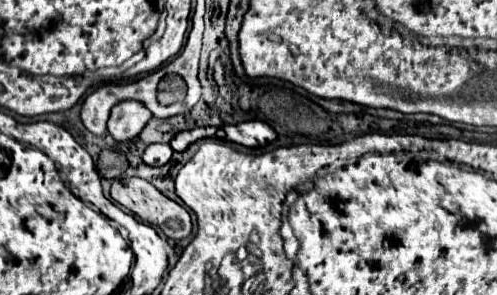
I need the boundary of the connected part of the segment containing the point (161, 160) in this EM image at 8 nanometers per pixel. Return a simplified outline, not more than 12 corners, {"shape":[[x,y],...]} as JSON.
{"shape":[[150,144],[142,156],[148,166],[164,166],[172,158],[170,144]]}

